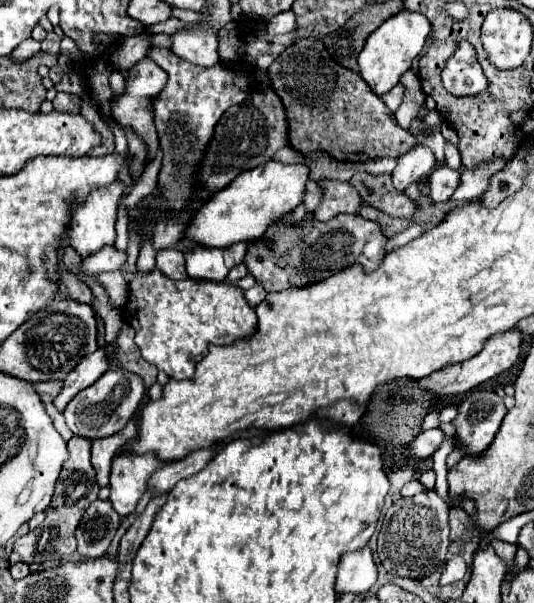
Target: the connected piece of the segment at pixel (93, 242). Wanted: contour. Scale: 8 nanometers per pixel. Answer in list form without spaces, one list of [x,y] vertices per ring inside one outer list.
[[[115,180],[115,184],[109,184],[107,188],[95,188],[95,192],[89,192],[87,200],[83,200],[79,208],[75,208],[75,216],[71,220],[71,246],[81,258],[91,256],[91,252],[99,252],[99,248],[105,248],[107,244],[115,244],[117,208],[123,192],[125,186],[121,184],[121,180]]]

